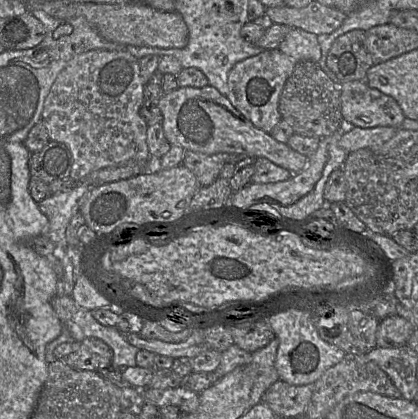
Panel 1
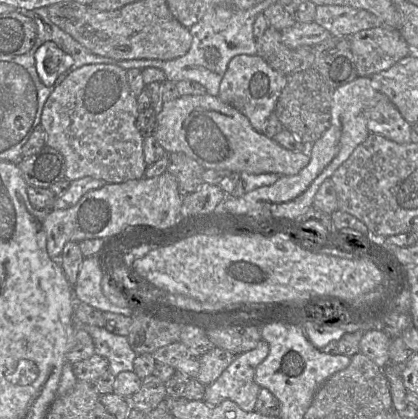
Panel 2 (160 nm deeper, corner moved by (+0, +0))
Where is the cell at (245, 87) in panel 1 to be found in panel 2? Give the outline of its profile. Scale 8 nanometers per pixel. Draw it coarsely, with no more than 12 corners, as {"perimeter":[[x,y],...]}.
{"perimeter":[[233,57],[218,98],[262,133],[286,76]]}

